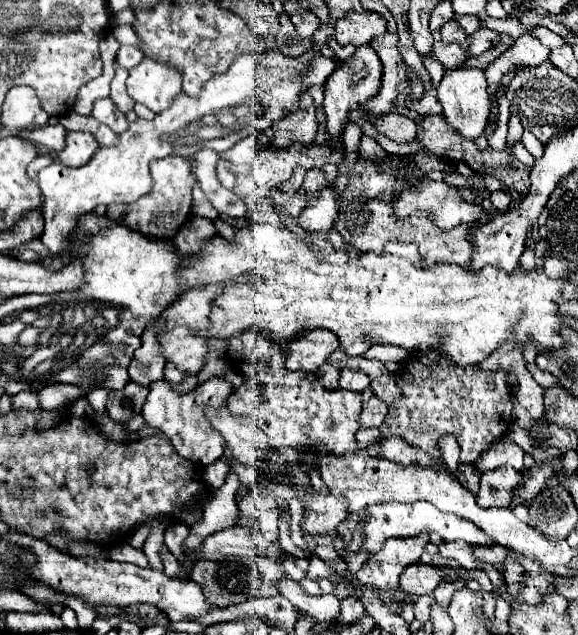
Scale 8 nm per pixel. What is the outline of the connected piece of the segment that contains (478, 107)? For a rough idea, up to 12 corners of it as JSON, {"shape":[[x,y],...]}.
{"shape":[[446,70],[444,118],[478,138],[490,116],[484,70]]}

